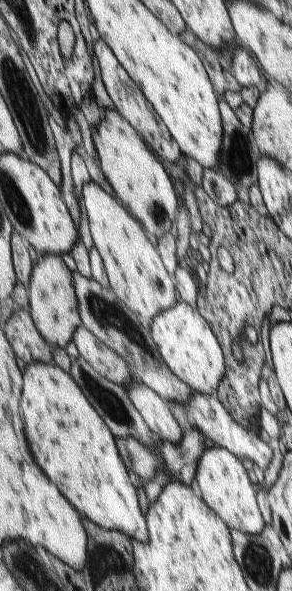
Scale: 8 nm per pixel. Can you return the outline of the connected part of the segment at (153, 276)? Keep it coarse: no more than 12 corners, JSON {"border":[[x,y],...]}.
{"border":[[92,180],[82,201],[111,298],[149,329],[178,300],[142,226]]}

